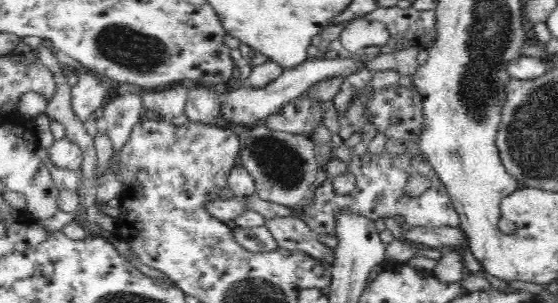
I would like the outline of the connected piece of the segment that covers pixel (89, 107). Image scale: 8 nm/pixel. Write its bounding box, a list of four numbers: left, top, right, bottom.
[71,72,112,122]

